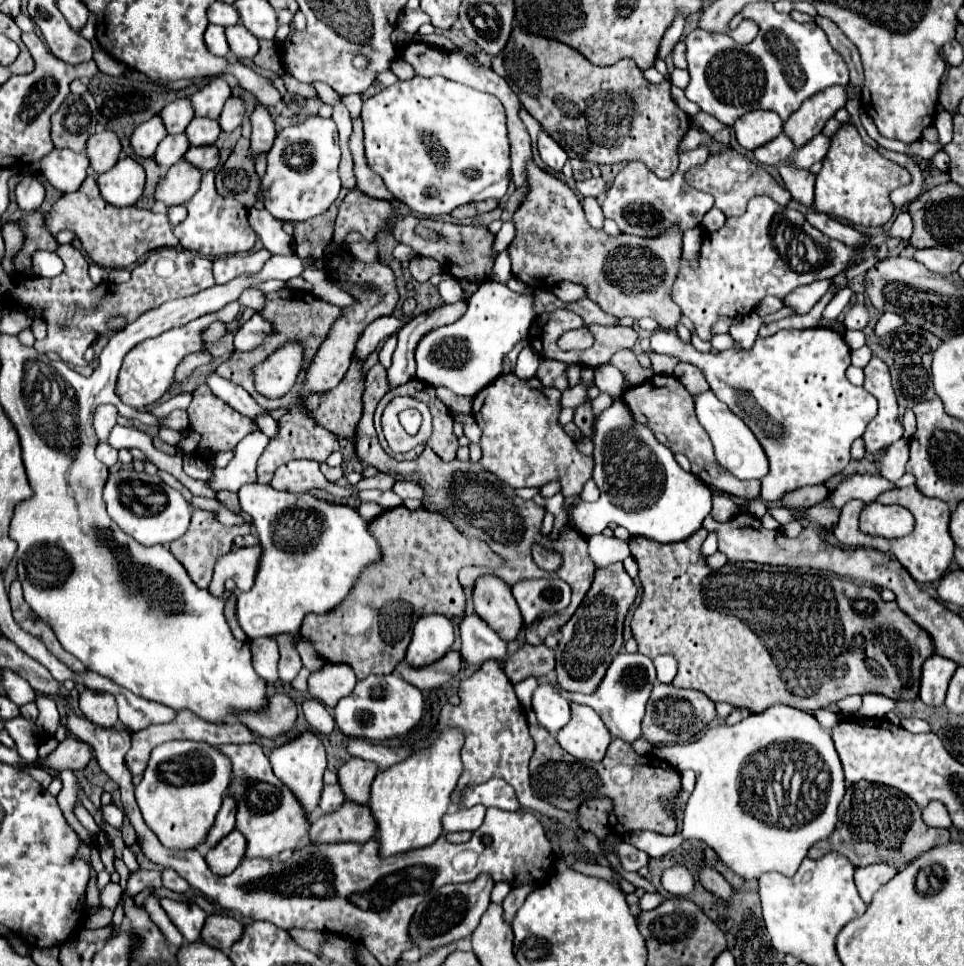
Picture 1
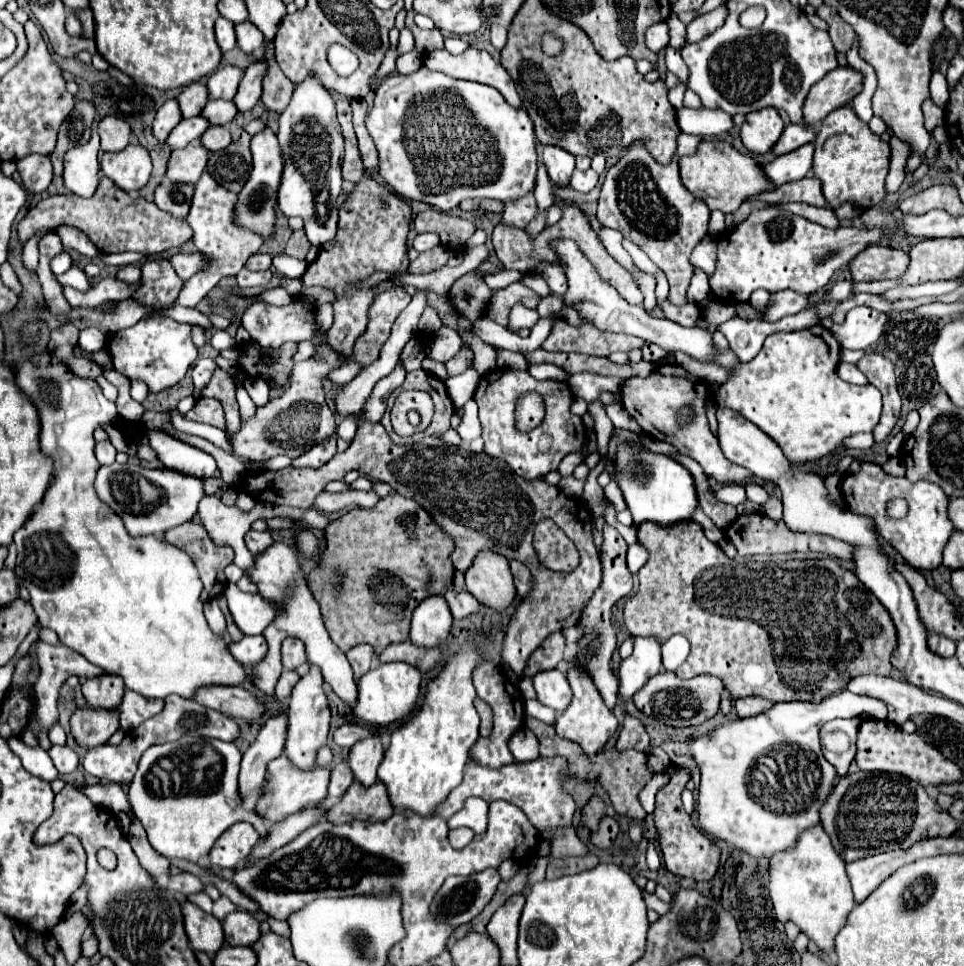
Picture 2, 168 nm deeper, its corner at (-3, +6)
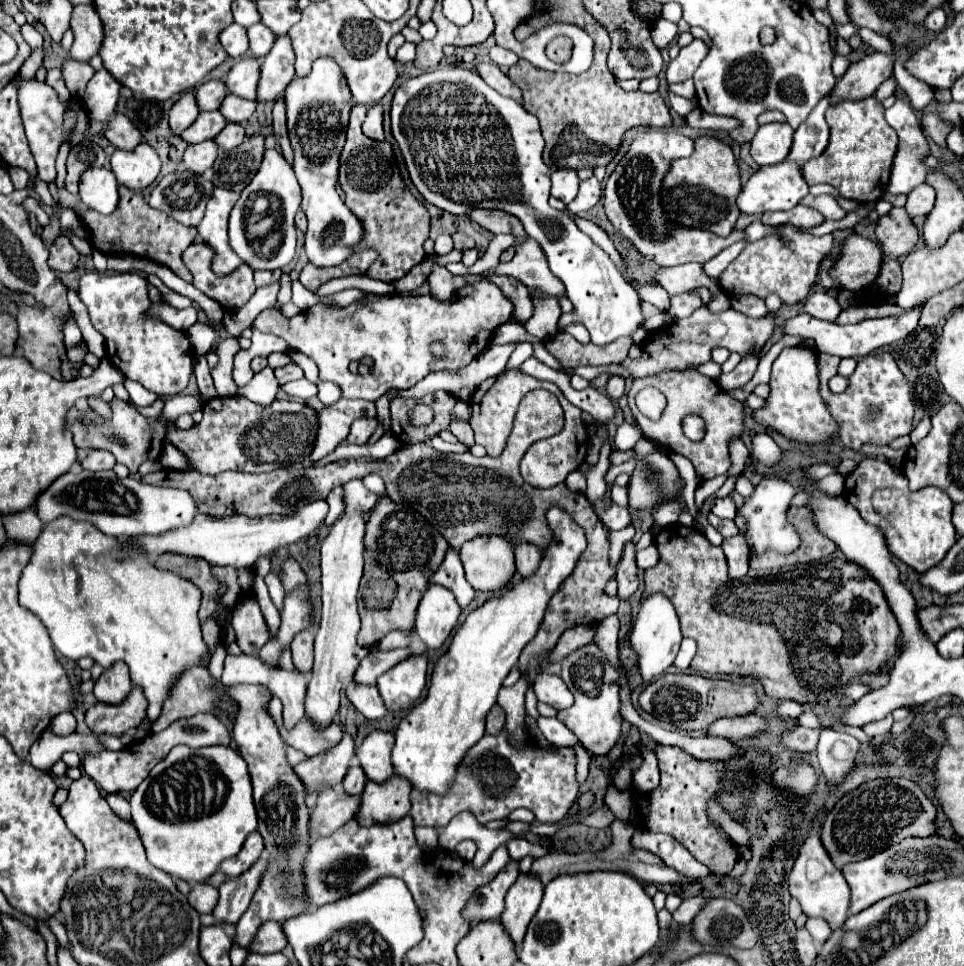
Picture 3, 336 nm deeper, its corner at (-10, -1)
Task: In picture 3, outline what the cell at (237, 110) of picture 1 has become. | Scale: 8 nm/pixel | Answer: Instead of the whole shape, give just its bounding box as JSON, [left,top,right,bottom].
[258,34,296,100]

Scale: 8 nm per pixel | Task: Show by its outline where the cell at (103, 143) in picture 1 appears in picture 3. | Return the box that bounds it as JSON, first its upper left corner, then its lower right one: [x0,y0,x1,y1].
[106,112,142,150]

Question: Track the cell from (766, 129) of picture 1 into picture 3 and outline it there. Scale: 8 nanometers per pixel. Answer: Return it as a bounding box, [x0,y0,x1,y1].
[750,124,794,166]

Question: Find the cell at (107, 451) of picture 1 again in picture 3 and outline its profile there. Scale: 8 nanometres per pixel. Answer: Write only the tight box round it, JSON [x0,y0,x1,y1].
[80,450,116,470]

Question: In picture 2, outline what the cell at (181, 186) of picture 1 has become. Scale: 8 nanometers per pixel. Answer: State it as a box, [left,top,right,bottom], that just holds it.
[167,143,207,185]

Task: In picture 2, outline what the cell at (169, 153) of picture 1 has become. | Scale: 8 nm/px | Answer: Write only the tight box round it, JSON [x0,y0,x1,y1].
[167,115,209,149]

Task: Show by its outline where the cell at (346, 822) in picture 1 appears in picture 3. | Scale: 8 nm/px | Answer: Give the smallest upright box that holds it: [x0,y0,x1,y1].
[358,774,412,826]

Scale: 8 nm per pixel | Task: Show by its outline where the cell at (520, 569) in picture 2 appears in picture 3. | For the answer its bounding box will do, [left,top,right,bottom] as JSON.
[516,544,542,576]

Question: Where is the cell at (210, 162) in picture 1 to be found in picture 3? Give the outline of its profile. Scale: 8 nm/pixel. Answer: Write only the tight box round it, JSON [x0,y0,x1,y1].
[214,122,246,150]

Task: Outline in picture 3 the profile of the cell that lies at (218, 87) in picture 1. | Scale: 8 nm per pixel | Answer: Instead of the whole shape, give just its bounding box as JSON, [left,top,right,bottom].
[226,58,260,100]

